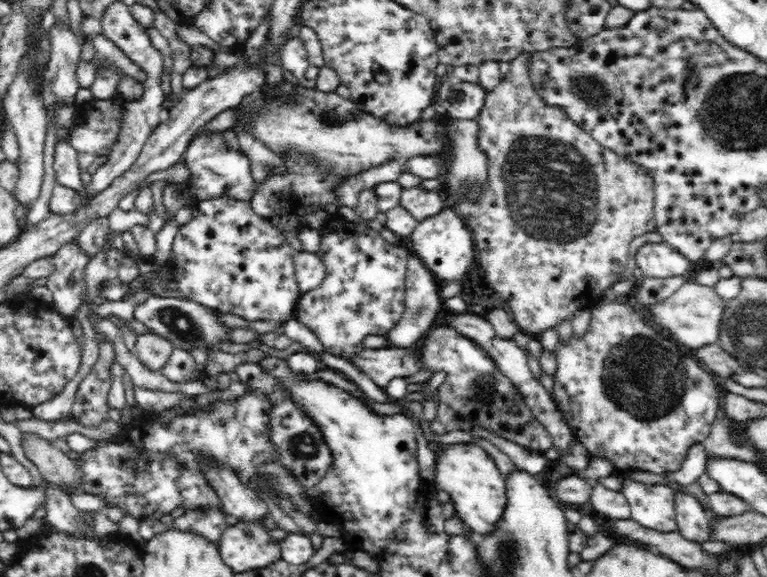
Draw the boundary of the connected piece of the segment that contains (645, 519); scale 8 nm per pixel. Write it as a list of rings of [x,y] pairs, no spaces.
[[[628,478],[622,485],[622,493],[631,510],[631,519],[641,526],[660,532],[677,531],[675,518],[675,491],[667,484],[645,484]]]

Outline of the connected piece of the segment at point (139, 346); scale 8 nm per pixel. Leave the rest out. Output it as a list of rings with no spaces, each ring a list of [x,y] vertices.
[[[156,333],[137,335],[134,353],[150,371],[159,372],[168,362],[174,345]]]

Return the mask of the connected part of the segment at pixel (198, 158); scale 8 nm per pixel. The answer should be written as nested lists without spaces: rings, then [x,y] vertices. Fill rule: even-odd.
[[[220,134],[212,136],[192,136],[192,144],[186,148],[186,164],[192,170],[190,187],[192,194],[200,200],[208,200],[209,197],[230,196],[236,200],[252,200],[256,184],[254,178],[250,176],[250,162],[242,151],[232,150],[228,144],[224,144]]]

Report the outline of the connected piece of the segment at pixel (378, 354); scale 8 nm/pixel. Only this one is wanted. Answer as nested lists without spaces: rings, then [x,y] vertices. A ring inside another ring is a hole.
[[[408,348],[361,349],[361,352],[348,360],[358,370],[367,374],[382,389],[393,379],[417,377],[422,366],[421,353]]]

